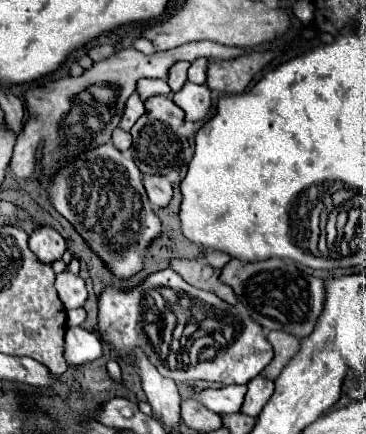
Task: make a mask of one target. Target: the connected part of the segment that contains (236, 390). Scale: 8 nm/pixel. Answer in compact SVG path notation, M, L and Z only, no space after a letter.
M179 385L179 393L183 399L197 399L201 401L207 409L219 413L219 415L227 415L227 413L239 413L243 399L245 399L245 385L229 385L229 387L221 387L221 389L205 389L201 393L195 393L189 385Z

